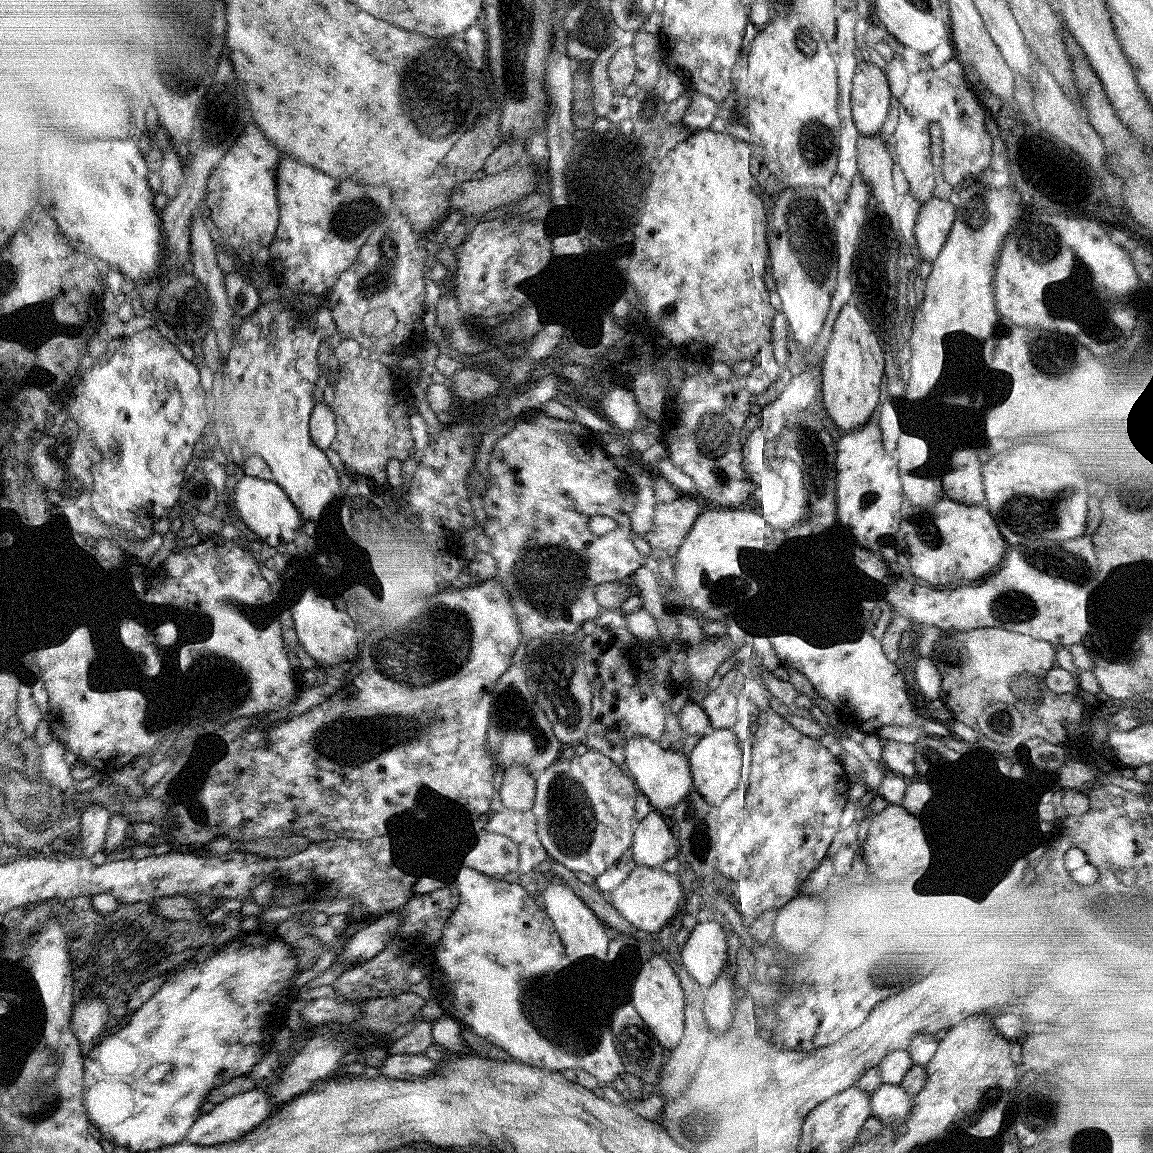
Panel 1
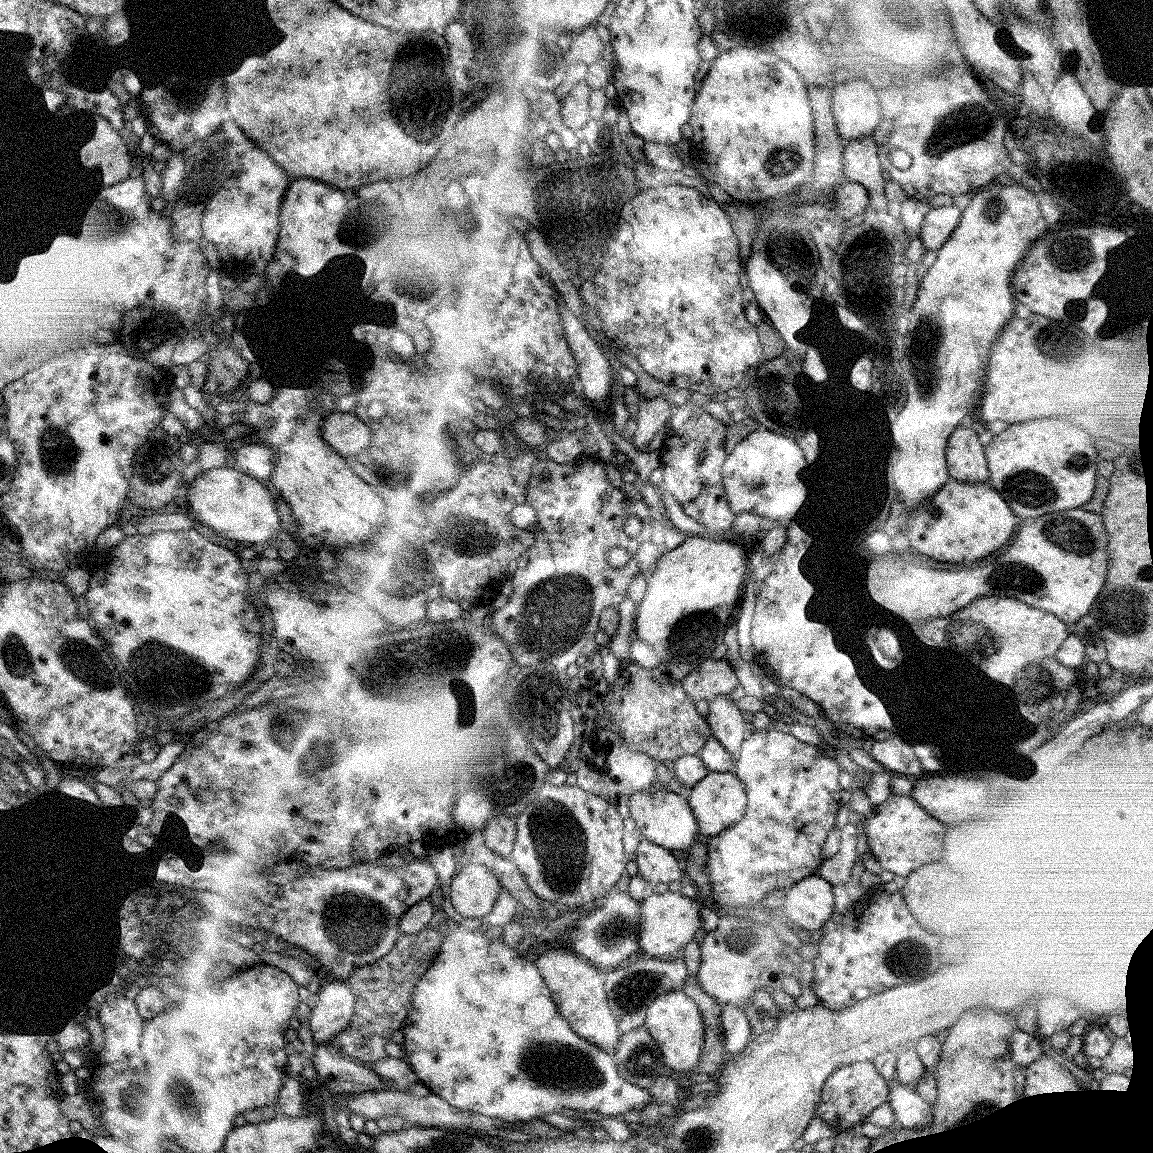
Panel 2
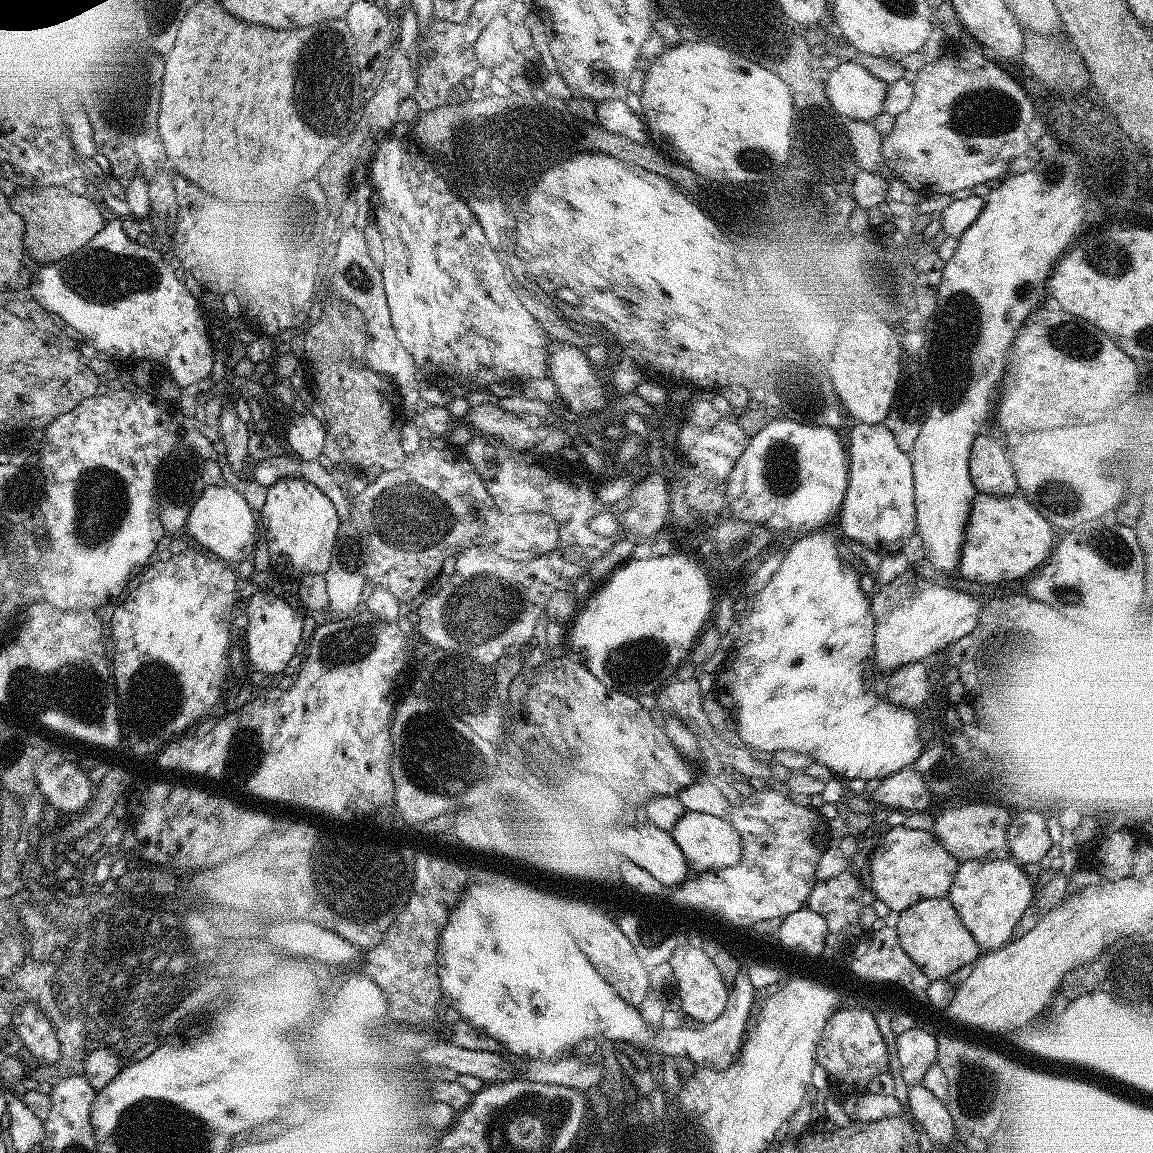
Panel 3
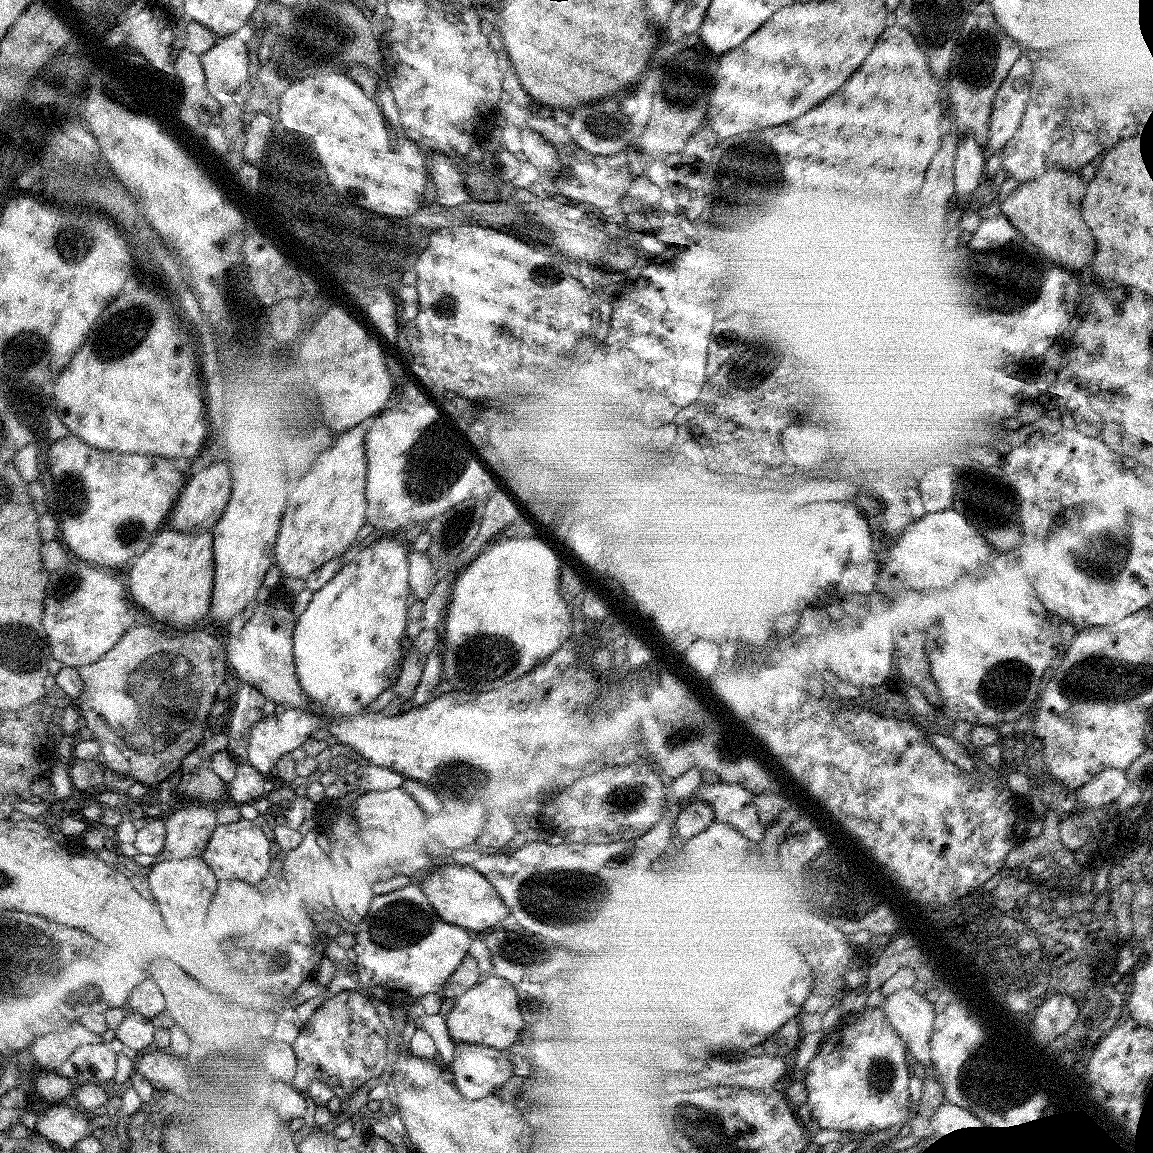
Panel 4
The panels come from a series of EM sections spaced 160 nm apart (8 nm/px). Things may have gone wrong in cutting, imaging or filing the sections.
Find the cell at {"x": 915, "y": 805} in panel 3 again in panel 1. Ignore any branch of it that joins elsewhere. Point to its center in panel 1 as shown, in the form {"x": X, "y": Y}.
{"x": 898, "y": 758}

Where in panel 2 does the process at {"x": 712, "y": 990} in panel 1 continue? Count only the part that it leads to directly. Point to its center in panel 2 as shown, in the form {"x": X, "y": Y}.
{"x": 736, "y": 1030}

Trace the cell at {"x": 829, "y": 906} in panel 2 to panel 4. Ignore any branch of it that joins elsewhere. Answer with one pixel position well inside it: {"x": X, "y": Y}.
{"x": 352, "y": 896}

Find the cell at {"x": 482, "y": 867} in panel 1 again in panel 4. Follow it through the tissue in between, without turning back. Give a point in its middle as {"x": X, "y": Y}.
{"x": 717, "y": 852}

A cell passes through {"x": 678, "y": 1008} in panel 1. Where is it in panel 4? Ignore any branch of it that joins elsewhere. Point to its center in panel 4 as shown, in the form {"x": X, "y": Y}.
{"x": 485, "y": 1016}

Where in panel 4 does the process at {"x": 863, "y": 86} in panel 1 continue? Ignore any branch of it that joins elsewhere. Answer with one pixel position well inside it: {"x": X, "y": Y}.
{"x": 224, "y": 68}

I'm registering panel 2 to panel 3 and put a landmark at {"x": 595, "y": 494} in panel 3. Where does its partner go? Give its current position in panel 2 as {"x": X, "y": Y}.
{"x": 617, "y": 502}

